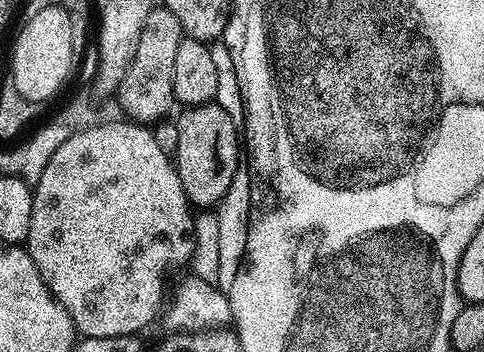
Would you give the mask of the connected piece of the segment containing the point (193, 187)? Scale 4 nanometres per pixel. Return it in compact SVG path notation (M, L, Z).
M197 103L189 106L175 120L178 129L178 145L174 152L176 172L182 181L189 204L196 209L212 209L216 202L237 182L239 139L232 120L233 112L222 109L215 103Z

